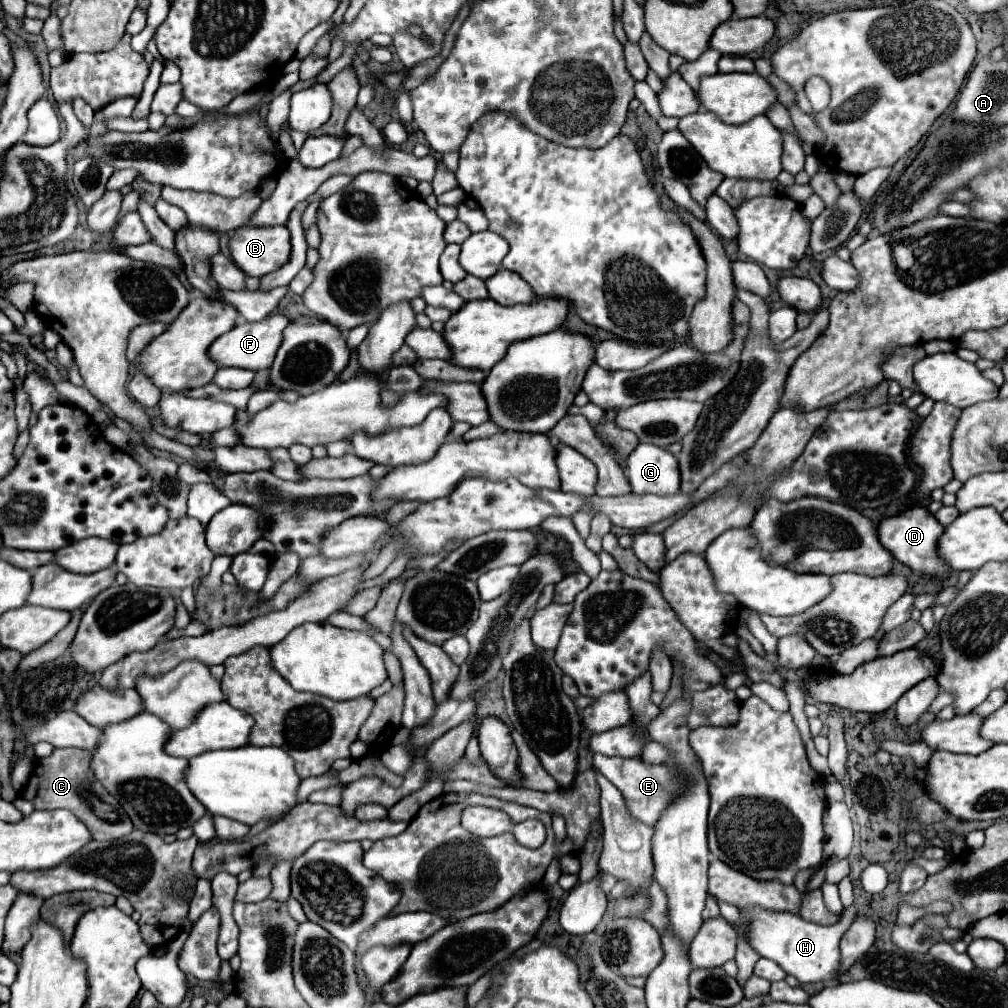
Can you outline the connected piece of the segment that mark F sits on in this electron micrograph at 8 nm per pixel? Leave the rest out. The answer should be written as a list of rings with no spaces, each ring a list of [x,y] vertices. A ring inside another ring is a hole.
[[[270,314],[268,318],[260,322],[244,322],[234,326],[228,334],[222,334],[212,346],[210,354],[214,362],[220,366],[234,366],[234,368],[246,368],[246,370],[266,370],[272,366],[274,356],[282,342],[282,332],[290,324],[290,320],[282,314]]]

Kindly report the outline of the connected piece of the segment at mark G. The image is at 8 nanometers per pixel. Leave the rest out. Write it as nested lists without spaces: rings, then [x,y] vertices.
[[[638,444],[628,456],[628,482],[634,494],[674,494],[680,490],[676,456],[654,444]]]

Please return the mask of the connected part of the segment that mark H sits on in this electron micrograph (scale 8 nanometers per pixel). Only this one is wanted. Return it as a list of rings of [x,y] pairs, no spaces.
[[[856,904],[844,908],[844,916],[834,926],[820,926],[812,924],[800,914],[784,914],[784,912],[770,912],[770,910],[740,910],[738,918],[738,934],[748,938],[748,944],[764,958],[774,960],[786,974],[796,976],[800,982],[832,982],[838,966],[840,966],[840,938],[848,930],[854,920]]]

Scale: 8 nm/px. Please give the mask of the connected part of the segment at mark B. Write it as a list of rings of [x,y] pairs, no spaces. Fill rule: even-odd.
[[[286,226],[238,228],[230,236],[230,252],[234,264],[246,274],[262,278],[288,262],[290,234]]]

